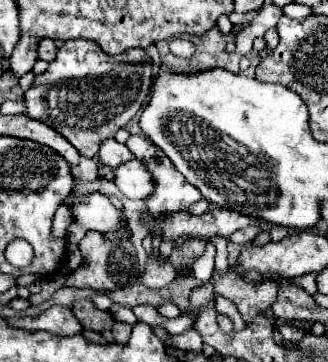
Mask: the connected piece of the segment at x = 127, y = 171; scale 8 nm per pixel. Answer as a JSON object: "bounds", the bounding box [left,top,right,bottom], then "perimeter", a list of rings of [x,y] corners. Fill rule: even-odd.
{"bounds":[115,159,155,199],"perimeter":[[[131,159],[115,169],[115,185],[129,199],[147,199],[155,189],[151,173],[137,159]]]}

